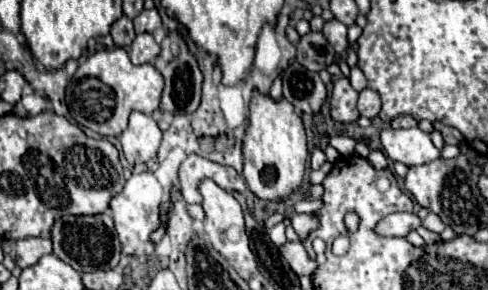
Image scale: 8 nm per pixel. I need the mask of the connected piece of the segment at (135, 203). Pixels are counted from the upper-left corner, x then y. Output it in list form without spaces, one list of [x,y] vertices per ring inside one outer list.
[[[156,156],[145,164],[131,164],[131,162],[128,162],[123,167],[131,170],[131,178],[129,177],[129,180],[126,180],[123,192],[117,194],[111,200],[111,212],[113,212],[115,228],[117,228],[117,234],[119,234],[119,240],[121,240],[121,246],[123,246],[125,254],[151,256],[155,246],[151,244],[149,234],[155,228],[159,228],[159,204],[163,200],[163,186],[153,176],[155,170],[159,167],[158,157]]]

